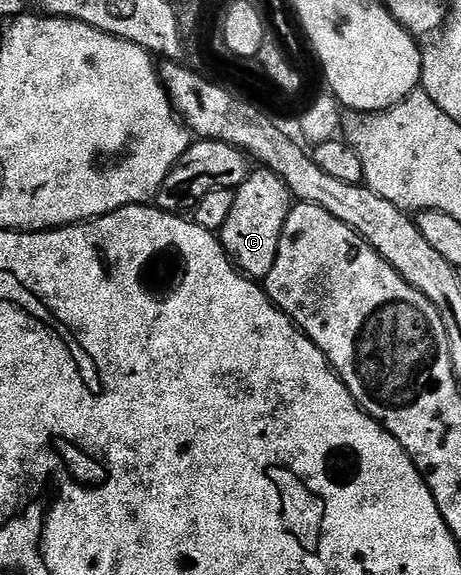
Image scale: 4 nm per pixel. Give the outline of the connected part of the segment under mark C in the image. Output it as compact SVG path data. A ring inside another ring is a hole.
M255 168L240 187L234 190L234 202L224 227L220 230L220 240L226 249L226 256L245 276L251 279L265 279L276 263L276 251L280 251L280 235L292 208L290 189L271 169Z

